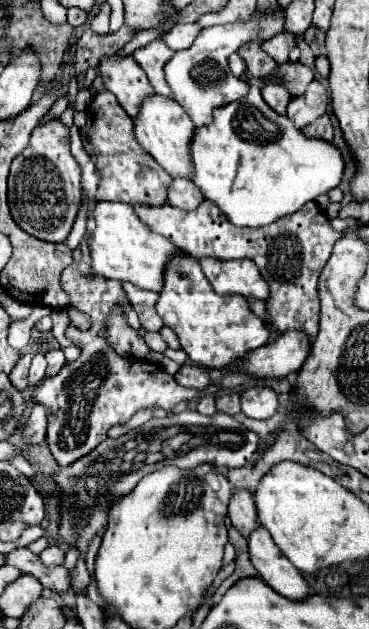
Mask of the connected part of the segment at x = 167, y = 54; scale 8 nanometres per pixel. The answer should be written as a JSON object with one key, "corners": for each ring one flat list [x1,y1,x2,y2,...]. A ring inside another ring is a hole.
{"corners":[[160,39,148,43,142,49,136,49,132,55,138,61,138,65,144,69,148,79,152,81,156,95,164,95,168,99,174,99,174,97,172,97,172,91,168,89,168,83,164,77,164,65,172,59,172,55,174,55,174,51,168,49,164,45,164,41,160,41]]}

